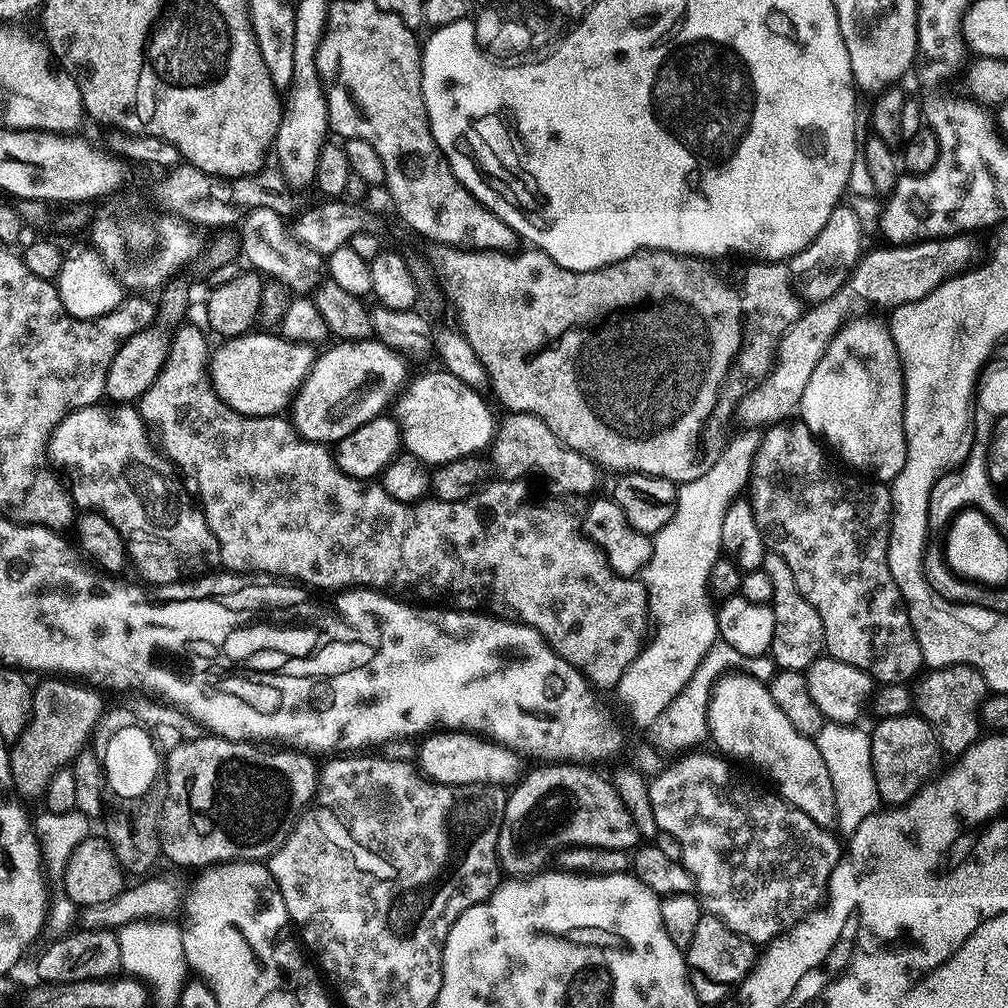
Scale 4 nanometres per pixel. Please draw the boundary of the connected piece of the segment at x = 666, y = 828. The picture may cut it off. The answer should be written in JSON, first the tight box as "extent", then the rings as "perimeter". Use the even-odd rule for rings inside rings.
{"extent":[648,750,842,946],"perimeter":[[[692,750],[687,754],[681,755],[679,758],[676,758],[681,758],[681,760],[674,761],[673,764],[665,770],[665,772],[660,772],[656,777],[654,775],[651,777],[648,789],[650,790],[650,806],[654,806],[654,818],[656,819],[657,829],[659,829],[659,831],[661,832],[665,832],[666,834],[674,834],[674,838],[678,838],[678,842],[682,846],[682,863],[689,875],[692,876],[692,880],[695,884],[694,892],[702,905],[703,911],[707,913],[707,915],[716,916],[722,922],[726,922],[726,926],[730,926],[730,930],[734,930],[738,934],[742,934],[746,939],[751,940],[753,944],[757,946],[767,945],[769,940],[774,940],[778,936],[785,935],[785,933],[791,930],[792,927],[797,924],[797,922],[804,919],[804,917],[807,916],[809,912],[813,911],[813,909],[815,909],[817,905],[819,905],[821,901],[825,899],[828,890],[828,879],[830,878],[830,874],[834,870],[834,866],[836,865],[836,863],[838,863],[838,861],[840,861],[842,855],[841,841],[839,844],[839,842],[831,836],[833,833],[829,831],[829,829],[820,826],[818,822],[814,820],[814,818],[810,818],[810,814],[804,814],[802,810],[795,808],[793,804],[783,800],[781,796],[779,796],[779,794],[777,794],[775,791],[769,790],[769,792],[767,792],[766,789],[759,788],[758,785],[751,784],[751,782],[748,780],[743,780],[743,778],[740,777],[739,774],[731,768],[731,766],[733,767],[733,765],[729,763],[729,761],[725,759],[723,755],[715,754],[716,756],[711,756],[711,754],[708,752],[700,751],[702,750]]]}

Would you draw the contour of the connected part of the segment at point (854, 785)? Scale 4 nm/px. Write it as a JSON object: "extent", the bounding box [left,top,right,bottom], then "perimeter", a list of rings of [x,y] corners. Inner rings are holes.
{"extent":[814,722,882,834],"perimeter":[[[826,722],[814,739],[818,746],[818,754],[822,754],[822,759],[826,761],[826,770],[830,770],[830,782],[834,782],[835,827],[841,828],[844,834],[851,834],[882,804],[870,754],[871,735],[867,731],[863,732],[856,724]]]}

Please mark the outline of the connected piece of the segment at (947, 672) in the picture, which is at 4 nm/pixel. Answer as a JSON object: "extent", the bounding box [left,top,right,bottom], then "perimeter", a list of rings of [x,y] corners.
{"extent":[914,664,989,758],"perimeter":[[[951,664],[925,671],[915,681],[914,708],[926,723],[932,725],[941,753],[948,755],[949,752],[949,757],[955,758],[980,739],[980,706],[989,694],[988,681],[978,669],[968,664]]]}

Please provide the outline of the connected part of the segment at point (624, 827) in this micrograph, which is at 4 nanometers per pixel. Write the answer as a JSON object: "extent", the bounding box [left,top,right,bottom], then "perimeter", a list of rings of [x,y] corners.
{"extent":[500,762,642,878],"perimeter":[[[544,762],[533,772],[525,771],[518,783],[508,792],[506,814],[500,831],[500,867],[509,877],[523,878],[543,869],[554,853],[573,845],[586,848],[623,848],[632,850],[641,843],[642,837],[630,810],[618,798],[611,779],[599,776],[595,767],[580,762]]]}

